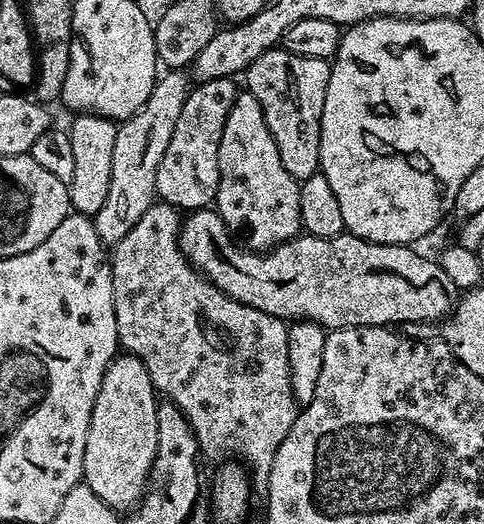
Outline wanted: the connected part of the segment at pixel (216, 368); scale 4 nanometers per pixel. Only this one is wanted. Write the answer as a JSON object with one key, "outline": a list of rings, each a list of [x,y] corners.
{"outline":[[[155,201],[139,217],[135,229],[123,237],[111,251],[111,266],[113,268],[113,292],[115,293],[115,325],[117,326],[118,344],[128,354],[139,357],[143,365],[147,365],[147,373],[153,382],[153,390],[158,396],[164,397],[168,402],[173,403],[187,417],[191,429],[197,438],[197,445],[202,456],[216,461],[240,461],[247,468],[251,483],[254,488],[268,488],[271,465],[275,461],[275,453],[279,445],[283,445],[283,437],[291,429],[291,425],[299,414],[299,404],[291,389],[291,365],[287,365],[287,333],[289,332],[286,320],[276,319],[259,309],[251,309],[251,305],[243,305],[235,301],[213,285],[210,279],[206,279],[200,271],[197,271],[185,259],[181,248],[177,245],[177,232],[183,222],[178,208],[172,207],[169,203]]]}

